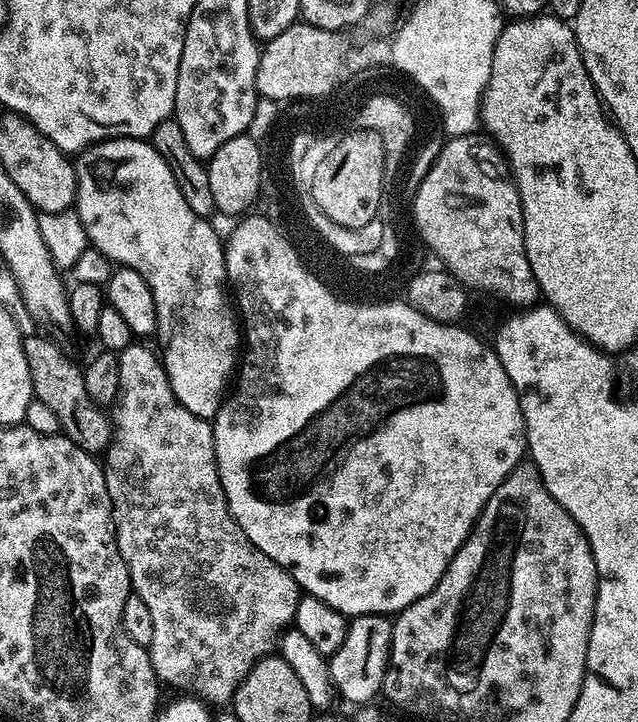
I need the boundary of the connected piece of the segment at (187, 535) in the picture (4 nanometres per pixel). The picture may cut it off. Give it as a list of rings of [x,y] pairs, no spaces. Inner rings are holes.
[[[133,342],[126,345],[118,354],[120,357],[118,362],[120,394],[116,397],[114,405],[114,411],[116,411],[116,416],[114,412],[114,437],[110,447],[102,456],[106,490],[110,490],[112,521],[116,523],[118,550],[128,567],[128,573],[132,579],[132,591],[138,594],[138,598],[143,598],[146,601],[146,606],[150,609],[154,621],[154,642],[150,642],[147,649],[156,671],[156,679],[165,685],[177,684],[180,688],[189,684],[193,688],[189,689],[209,705],[227,705],[249,670],[263,656],[269,655],[273,651],[280,632],[295,621],[296,606],[300,601],[302,590],[285,568],[278,566],[278,562],[266,558],[266,554],[262,554],[262,550],[258,550],[258,546],[254,546],[254,542],[250,542],[250,538],[246,538],[242,526],[238,526],[238,522],[230,514],[228,499],[222,490],[222,482],[216,465],[211,423],[190,414],[190,410],[186,410],[186,406],[182,406],[182,402],[178,402],[174,390],[168,384],[168,375],[161,357],[157,353],[155,356],[144,344],[147,343]]]

